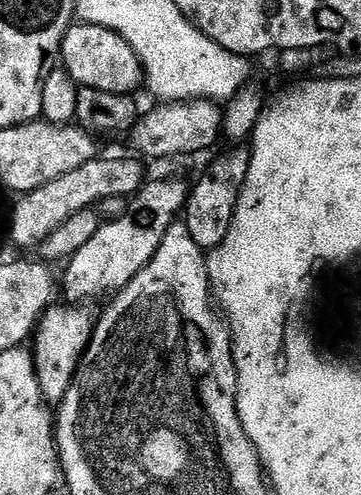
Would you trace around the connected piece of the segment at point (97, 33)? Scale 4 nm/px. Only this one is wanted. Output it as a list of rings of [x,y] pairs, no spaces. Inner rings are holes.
[[[77,21],[69,26],[60,45],[59,57],[64,58],[63,68],[79,87],[89,86],[102,92],[131,95],[132,90],[141,89],[144,81],[144,66],[132,45],[110,28],[89,22]]]

